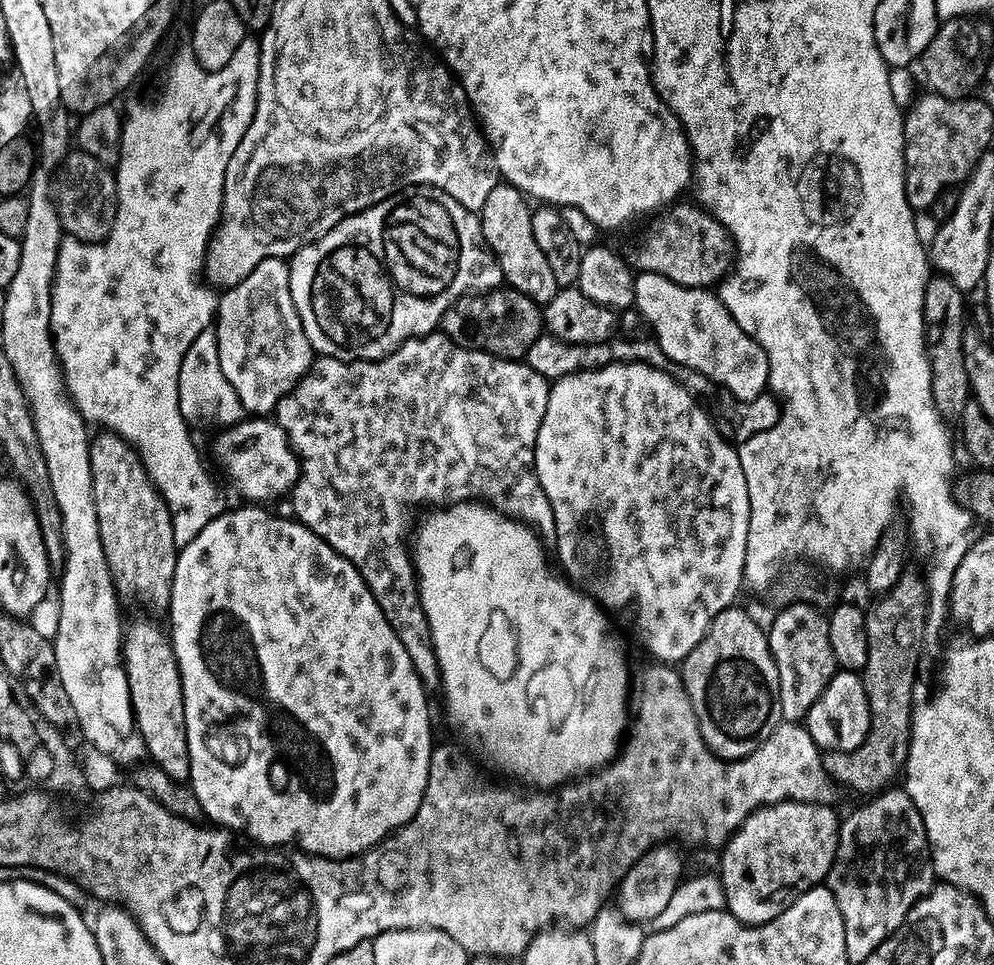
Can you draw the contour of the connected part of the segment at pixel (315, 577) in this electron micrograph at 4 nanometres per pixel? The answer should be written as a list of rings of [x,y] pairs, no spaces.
[[[264,506],[244,507],[248,508],[229,507],[207,524],[194,542],[176,553],[166,617],[172,623],[170,639],[182,678],[186,742],[190,746],[188,780],[205,817],[213,825],[236,834],[245,832],[252,839],[249,841],[257,845],[295,846],[310,856],[325,856],[331,860],[361,857],[410,822],[410,818],[418,814],[418,806],[422,806],[434,747],[432,716],[428,713],[429,693],[414,670],[414,662],[410,662],[410,654],[406,654],[406,646],[398,642],[398,634],[394,634],[390,622],[386,622],[382,606],[374,602],[374,594],[370,594],[356,567],[299,520],[275,516]]]

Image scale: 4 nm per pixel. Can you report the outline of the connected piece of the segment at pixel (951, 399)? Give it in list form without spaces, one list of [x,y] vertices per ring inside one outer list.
[[[933,275],[924,291],[924,341],[928,347],[928,361],[932,371],[932,393],[938,410],[945,418],[959,417],[970,403],[970,389],[966,378],[966,358],[962,354],[965,293],[954,286],[947,276]]]

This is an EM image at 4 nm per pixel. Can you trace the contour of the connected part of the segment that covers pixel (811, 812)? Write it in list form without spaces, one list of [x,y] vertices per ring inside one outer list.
[[[784,800],[781,804],[765,804],[759,808],[757,812],[751,812],[746,818],[746,822],[742,822],[742,826],[724,845],[720,856],[720,869],[718,875],[722,882],[722,890],[724,891],[724,908],[736,920],[742,921],[744,924],[765,924],[771,920],[776,920],[778,914],[782,914],[788,909],[797,898],[802,894],[806,894],[806,890],[823,885],[828,879],[828,872],[832,869],[832,863],[836,857],[838,850],[838,838],[840,837],[840,821],[841,817],[836,816],[837,809],[827,804],[807,804],[806,802],[798,802],[797,800]]]

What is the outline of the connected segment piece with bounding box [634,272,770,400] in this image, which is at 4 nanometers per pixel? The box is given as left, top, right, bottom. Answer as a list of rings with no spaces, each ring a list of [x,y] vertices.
[[[640,272],[634,282],[634,298],[635,311],[644,315],[661,350],[674,363],[689,368],[689,373],[713,380],[735,400],[753,400],[765,395],[770,374],[766,350],[734,322],[715,291],[687,288],[662,274]]]

